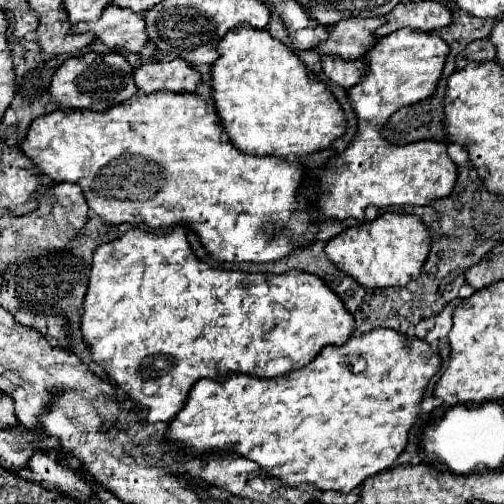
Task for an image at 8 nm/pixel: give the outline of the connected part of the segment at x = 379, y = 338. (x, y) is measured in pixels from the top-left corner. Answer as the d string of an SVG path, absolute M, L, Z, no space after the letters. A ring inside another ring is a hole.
M375 328L363 336L353 336L349 338L343 346L323 346L319 350L319 354L303 368L299 370L293 370L293 372L287 372L279 378L247 378L245 374L243 376L231 376L223 382L211 382L211 380L201 380L201 382L195 382L195 386L191 388L187 400L185 400L185 406L181 408L181 412L169 422L167 426L167 432L165 432L165 440L167 444L163 444L163 450L167 448L175 448L175 452L179 454L193 454L193 456L203 456L203 454L209 454L209 452L215 452L215 450L221 450L221 452L235 452L235 454L241 454L253 462L257 462L263 472L267 476L271 476L273 480L281 482L283 486L289 486L289 488L295 488L299 484L313 484L317 486L319 490L337 490L337 492L351 492L355 486L359 486L365 478L369 476L375 476L387 468L393 466L393 462L397 460L397 456L403 452L405 444L407 444L407 432L409 428L415 424L417 416L419 416L419 402L423 398L423 392L425 392L425 386L429 384L431 376L439 370L439 364L441 364L441 358L437 354L431 352L431 346L423 344L419 338L409 338L409 336L403 336L391 328ZM357 352L357 356L365 358L367 366L363 372L359 374L353 374L349 370L349 364L347 364L347 358L349 354Z

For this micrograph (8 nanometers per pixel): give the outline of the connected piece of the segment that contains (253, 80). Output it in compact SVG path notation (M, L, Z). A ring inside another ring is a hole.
M251 26L231 28L217 44L217 54L219 58L211 66L215 110L229 140L243 154L291 160L327 148L335 138L345 132L345 114L327 90L327 86L315 80L315 76L303 66L303 62L267 30L257 30Z

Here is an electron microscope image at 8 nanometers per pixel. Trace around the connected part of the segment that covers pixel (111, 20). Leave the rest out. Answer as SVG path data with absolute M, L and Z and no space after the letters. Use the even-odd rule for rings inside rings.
M109 4L99 20L75 24L71 32L91 32L101 44L111 50L129 50L139 56L155 54L155 44L149 42L143 30L141 14L135 14L127 8L119 8L115 4Z

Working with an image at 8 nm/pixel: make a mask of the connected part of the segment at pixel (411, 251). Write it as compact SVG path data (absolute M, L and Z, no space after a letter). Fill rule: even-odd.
M385 212L371 222L361 222L333 236L325 244L325 254L337 266L337 270L351 276L357 284L365 288L387 288L405 286L409 280L415 280L429 254L429 248L431 240L427 228L417 216Z

